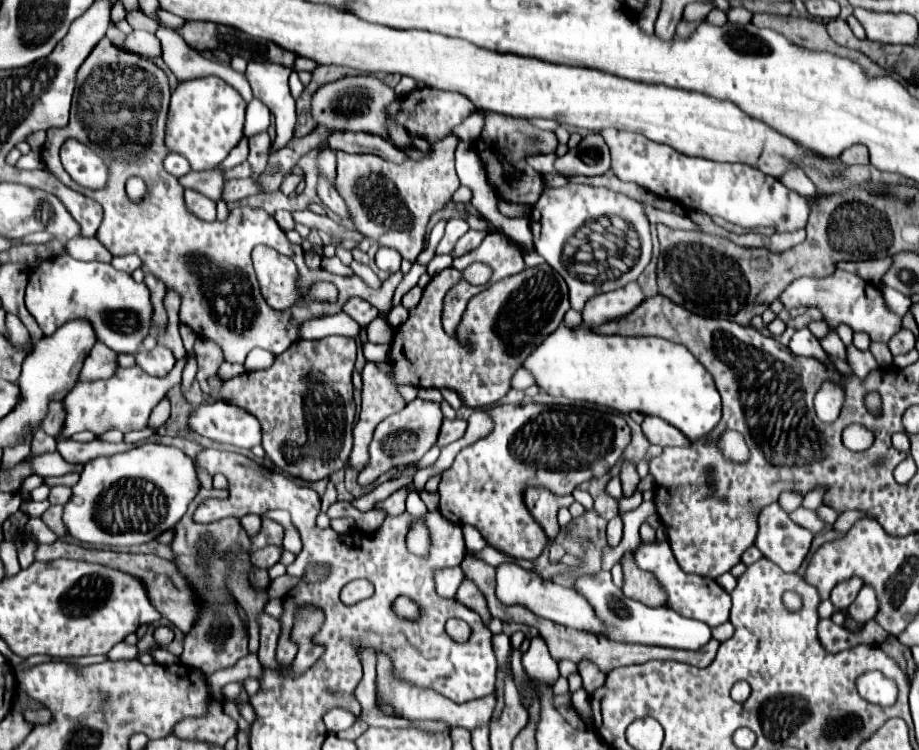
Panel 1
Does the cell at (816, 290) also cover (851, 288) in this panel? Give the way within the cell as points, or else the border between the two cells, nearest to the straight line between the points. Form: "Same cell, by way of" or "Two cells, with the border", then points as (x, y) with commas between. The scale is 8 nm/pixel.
Same cell, by way of (833, 296)

